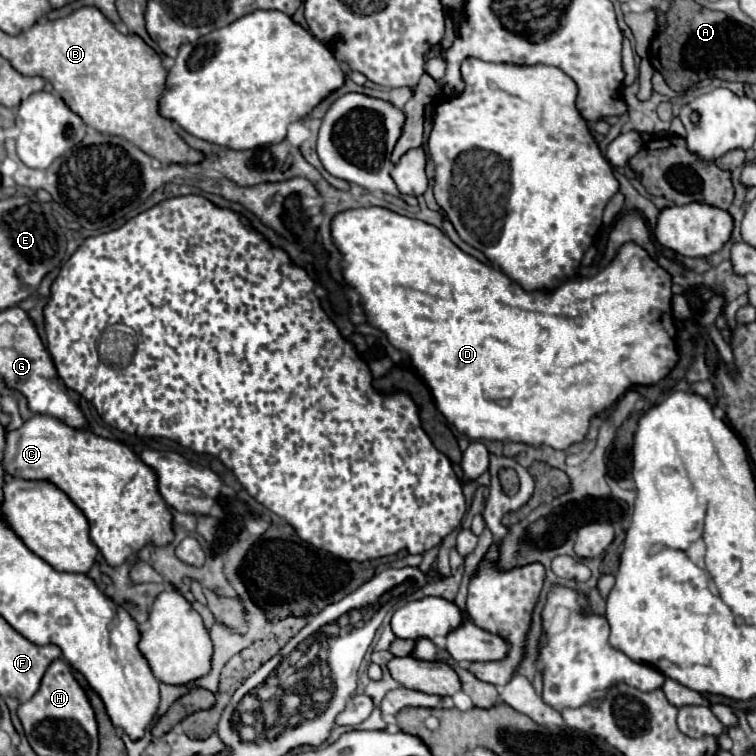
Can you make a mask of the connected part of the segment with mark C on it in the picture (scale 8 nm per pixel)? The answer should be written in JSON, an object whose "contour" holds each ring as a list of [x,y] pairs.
{"contour":[[[33,415],[27,419],[21,429],[7,431],[5,435],[5,457],[3,457],[5,475],[21,477],[21,479],[41,479],[53,483],[61,489],[87,517],[89,521],[89,537],[105,557],[109,565],[121,565],[133,555],[137,555],[143,545],[153,543],[157,547],[165,547],[173,541],[171,529],[171,513],[167,503],[157,491],[157,477],[155,473],[123,443],[103,439],[91,431],[77,431],[69,429],[65,423],[57,421],[55,417]]]}

